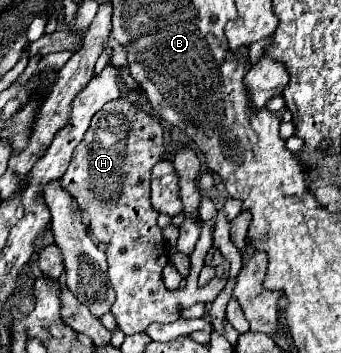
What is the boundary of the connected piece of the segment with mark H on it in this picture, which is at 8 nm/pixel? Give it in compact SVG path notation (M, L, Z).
M118 98L108 104L100 112L94 114L88 132L84 134L82 142L76 146L72 162L64 172L60 184L66 188L76 200L82 210L82 220L86 220L88 230L92 232L98 242L104 242L106 258L108 258L108 280L116 292L116 300L112 304L112 314L118 322L118 328L124 334L136 334L146 330L152 322L176 322L180 310L190 308L198 302L210 304L218 292L224 288L222 280L212 280L202 290L196 286L194 276L190 276L188 286L184 290L168 290L162 282L162 268L168 264L166 246L162 240L162 230L156 226L158 212L150 204L150 170L156 162L160 162L160 154L164 152L162 140L162 126L158 118L148 114L142 108L136 108L128 98Z

